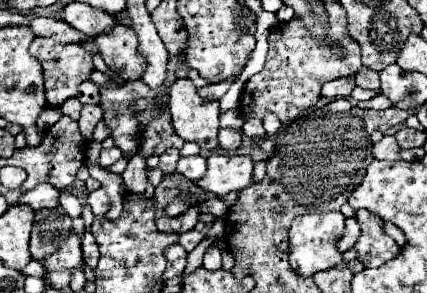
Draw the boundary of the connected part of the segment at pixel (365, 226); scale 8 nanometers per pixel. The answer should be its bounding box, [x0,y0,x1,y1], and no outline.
[356,210,400,268]

